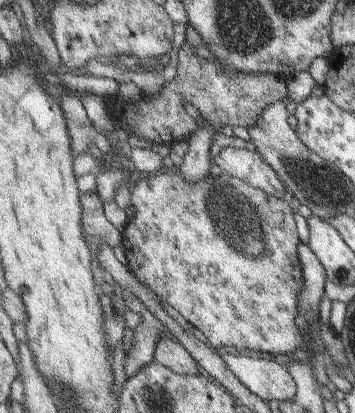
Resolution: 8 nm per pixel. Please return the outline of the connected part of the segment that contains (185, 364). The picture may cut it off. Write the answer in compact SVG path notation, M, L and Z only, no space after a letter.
M162 338L157 341L153 360L176 374L196 375L196 363L180 345L172 343L171 339Z

